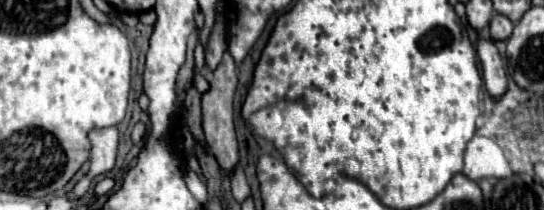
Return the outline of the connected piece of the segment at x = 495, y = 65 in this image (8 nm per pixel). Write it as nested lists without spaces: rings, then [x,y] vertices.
[[[478,38],[476,52],[482,64],[484,84],[492,98],[498,98],[506,92],[506,72],[502,66],[502,58],[498,54],[498,48],[492,38]]]

